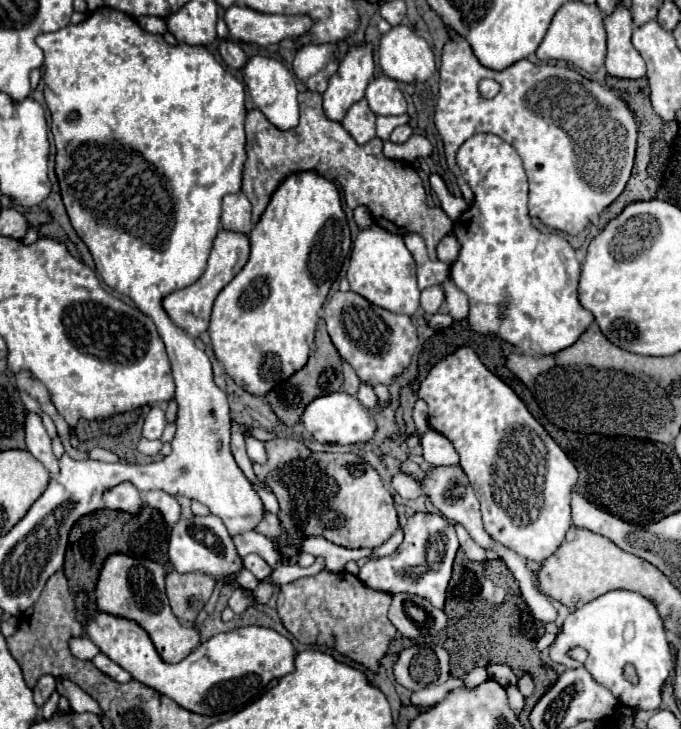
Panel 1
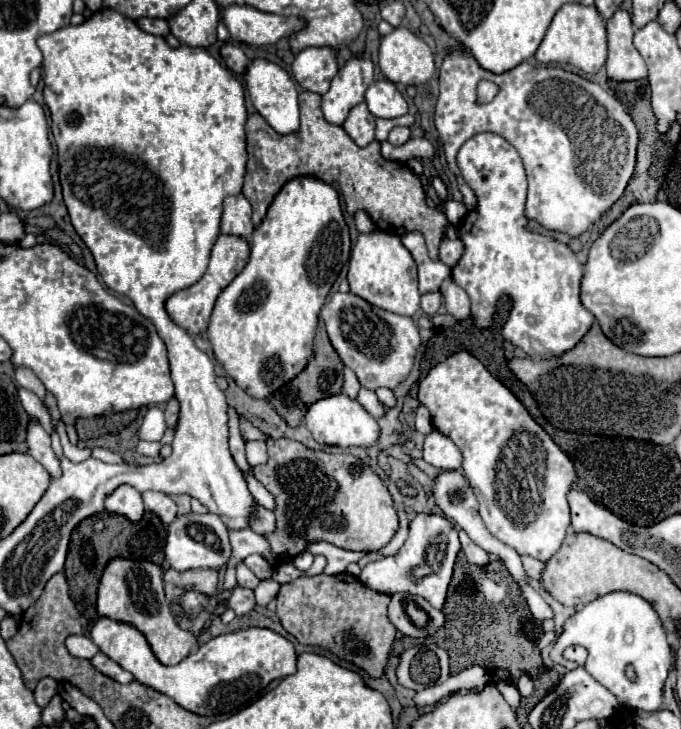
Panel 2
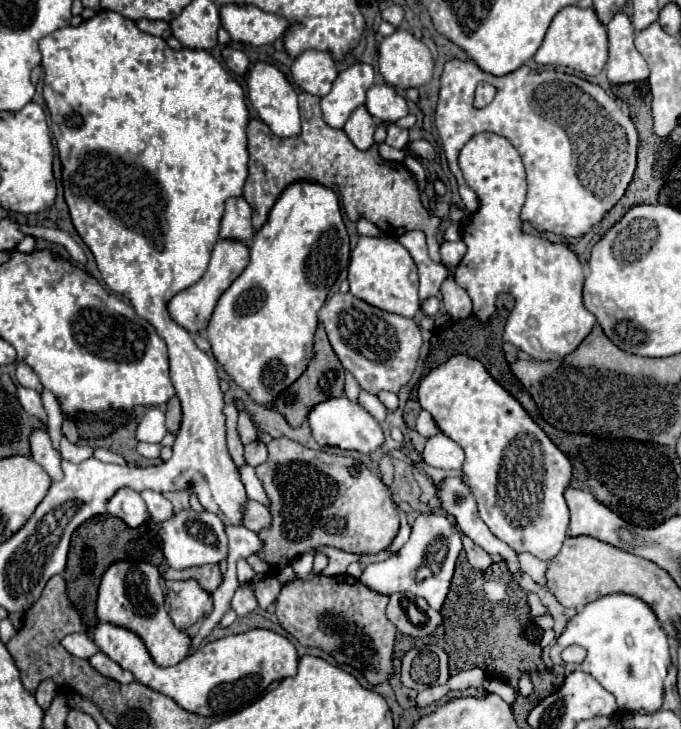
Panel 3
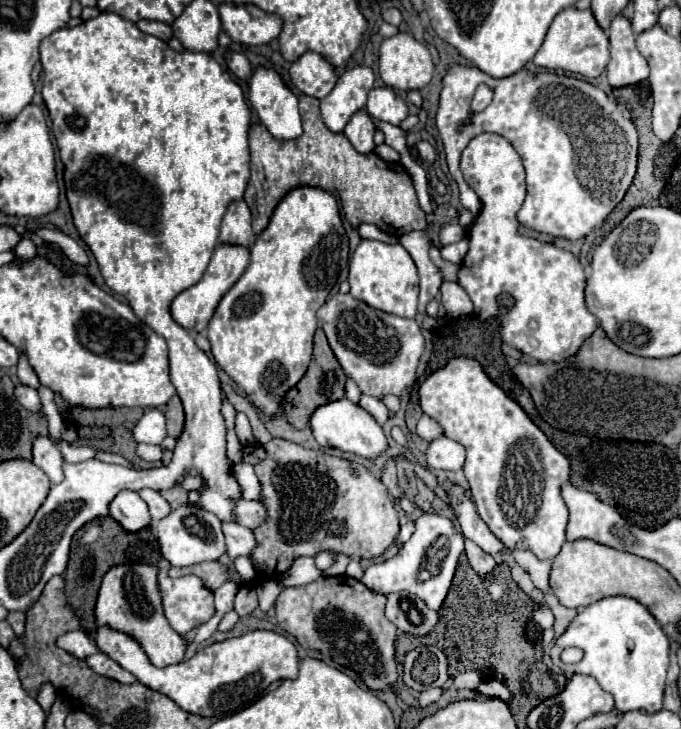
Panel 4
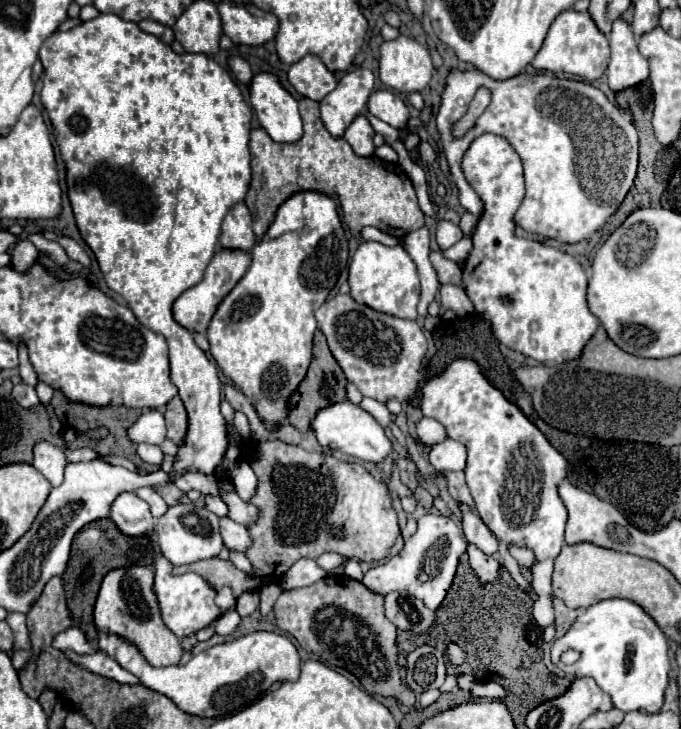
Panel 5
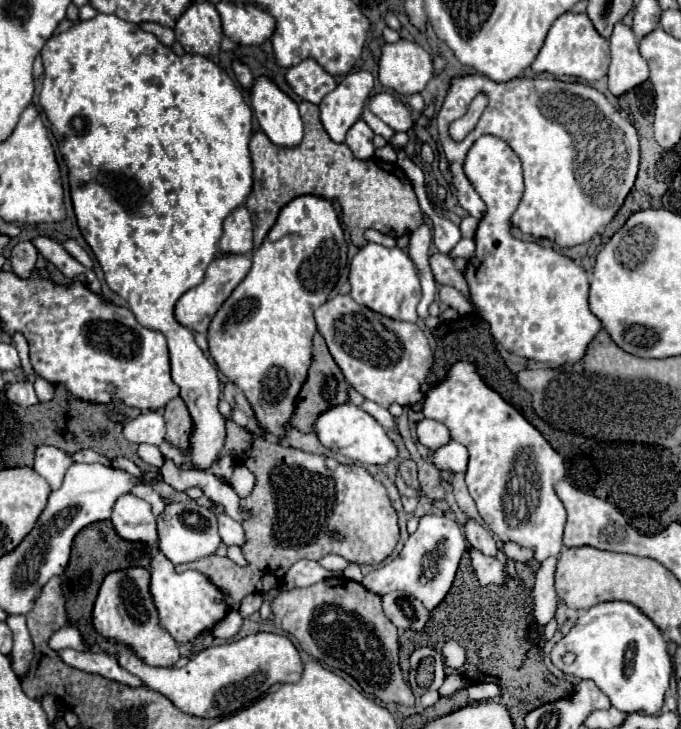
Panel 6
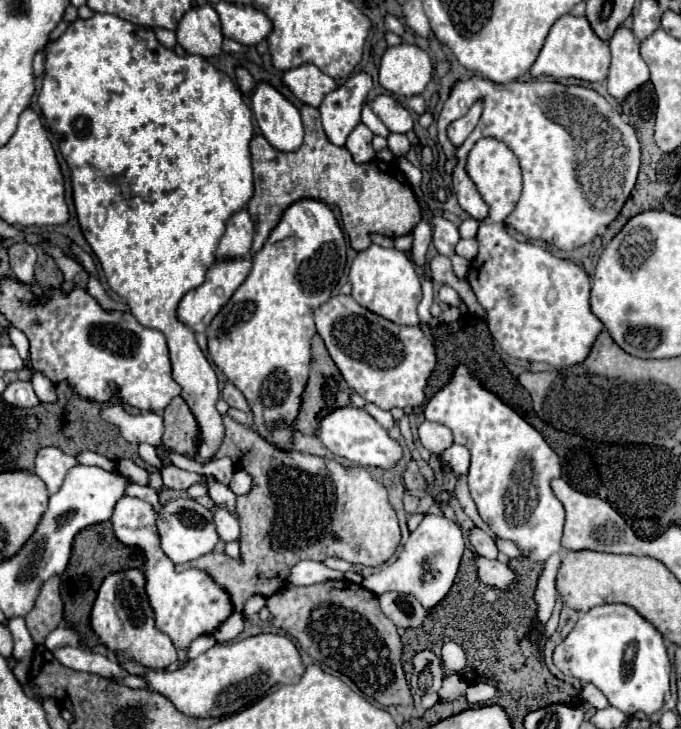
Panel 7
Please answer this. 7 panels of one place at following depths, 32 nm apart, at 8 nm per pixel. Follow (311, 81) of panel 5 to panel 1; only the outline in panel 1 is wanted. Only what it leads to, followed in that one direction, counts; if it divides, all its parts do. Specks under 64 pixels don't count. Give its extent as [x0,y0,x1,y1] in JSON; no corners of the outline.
[292,44,338,92]

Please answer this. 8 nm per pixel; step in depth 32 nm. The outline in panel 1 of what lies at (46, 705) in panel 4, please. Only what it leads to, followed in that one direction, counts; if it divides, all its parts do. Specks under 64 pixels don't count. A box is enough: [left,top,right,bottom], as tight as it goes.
[34,676,56,708]

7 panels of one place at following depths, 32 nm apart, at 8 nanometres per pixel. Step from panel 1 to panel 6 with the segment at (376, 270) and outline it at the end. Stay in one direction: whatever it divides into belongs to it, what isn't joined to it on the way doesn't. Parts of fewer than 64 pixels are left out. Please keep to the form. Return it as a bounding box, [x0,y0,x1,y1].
[348,242,422,322]

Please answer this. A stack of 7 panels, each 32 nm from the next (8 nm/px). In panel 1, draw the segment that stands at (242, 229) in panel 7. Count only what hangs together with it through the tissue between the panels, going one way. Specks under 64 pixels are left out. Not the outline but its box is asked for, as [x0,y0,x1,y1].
[222,192,252,234]

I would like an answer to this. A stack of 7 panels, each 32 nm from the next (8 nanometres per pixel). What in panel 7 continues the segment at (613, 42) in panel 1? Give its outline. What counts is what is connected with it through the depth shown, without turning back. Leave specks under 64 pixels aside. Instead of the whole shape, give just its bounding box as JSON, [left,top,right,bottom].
[608,26,650,104]

